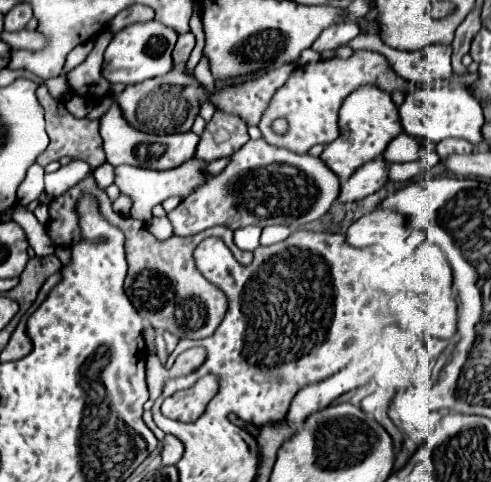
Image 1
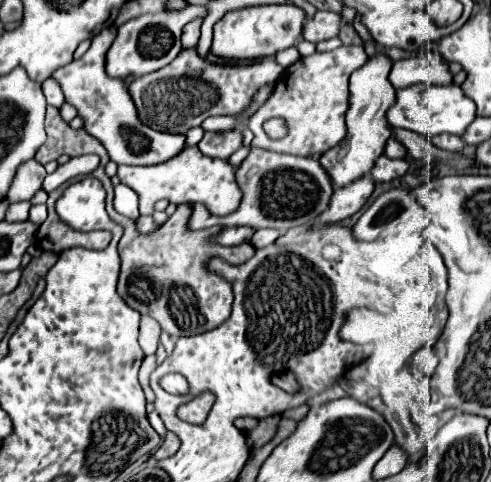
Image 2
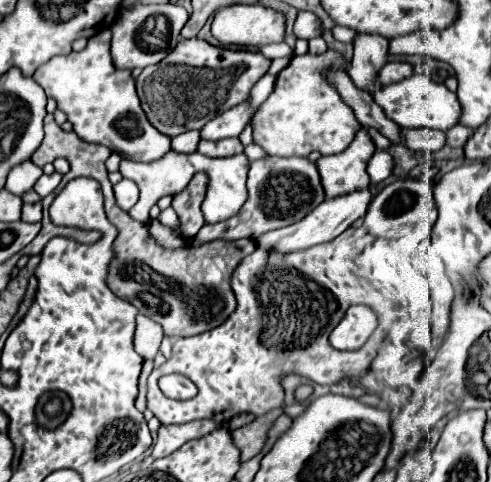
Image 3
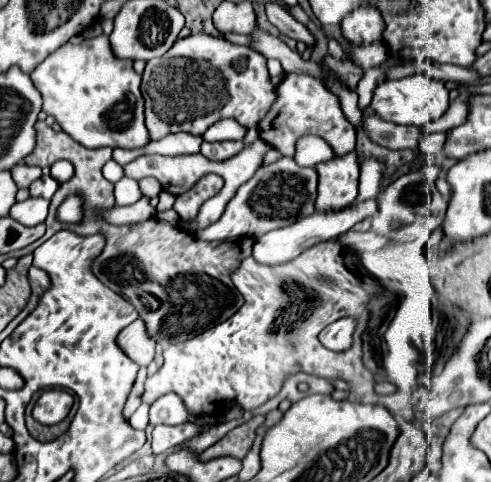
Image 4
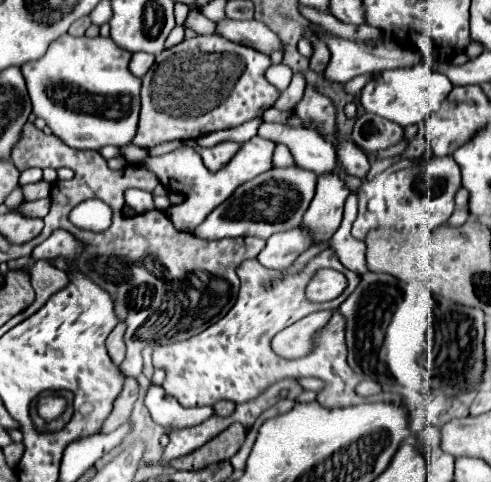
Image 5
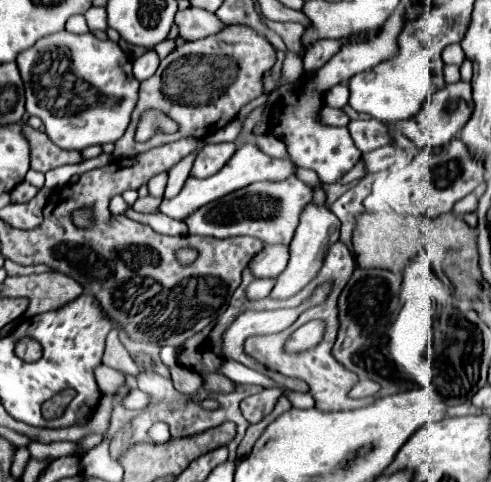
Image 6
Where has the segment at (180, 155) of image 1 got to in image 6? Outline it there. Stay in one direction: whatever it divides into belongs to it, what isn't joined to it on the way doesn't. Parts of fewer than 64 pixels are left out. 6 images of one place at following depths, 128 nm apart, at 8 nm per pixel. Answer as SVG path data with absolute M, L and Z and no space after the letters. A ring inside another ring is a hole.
M68 30L54 32L50 36L40 38L28 50L16 56L16 64L20 76L24 80L26 92L26 112L30 116L38 116L44 126L48 138L62 150L84 150L94 144L116 142L124 128L130 122L130 114L138 100L138 80L132 74L132 60L122 52L122 48L112 40L98 40L92 32L72 34Z

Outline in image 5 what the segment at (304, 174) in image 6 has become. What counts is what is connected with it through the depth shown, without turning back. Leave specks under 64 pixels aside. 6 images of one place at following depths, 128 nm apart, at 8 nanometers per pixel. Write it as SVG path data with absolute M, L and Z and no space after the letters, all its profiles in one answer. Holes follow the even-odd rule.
M276 144L276 150L274 150L274 166L296 166L288 146L284 144Z

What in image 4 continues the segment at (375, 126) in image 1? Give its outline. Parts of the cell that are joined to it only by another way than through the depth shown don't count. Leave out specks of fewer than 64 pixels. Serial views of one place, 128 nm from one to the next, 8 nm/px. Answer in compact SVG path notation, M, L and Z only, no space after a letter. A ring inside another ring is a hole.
M364 4L354 8L350 14L346 14L340 22L344 38L356 44L370 44L376 40L382 40L384 32L384 20L376 6ZM354 152L318 164L316 172L318 172L318 198L316 198L318 212L344 210L354 204L360 176L358 156Z

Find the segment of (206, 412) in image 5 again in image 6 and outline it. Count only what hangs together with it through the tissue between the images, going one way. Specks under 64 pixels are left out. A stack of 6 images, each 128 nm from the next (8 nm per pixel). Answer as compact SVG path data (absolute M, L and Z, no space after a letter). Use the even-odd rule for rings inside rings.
M130 390L128 396L122 400L122 406L126 410L142 410L148 404L148 396L142 390Z

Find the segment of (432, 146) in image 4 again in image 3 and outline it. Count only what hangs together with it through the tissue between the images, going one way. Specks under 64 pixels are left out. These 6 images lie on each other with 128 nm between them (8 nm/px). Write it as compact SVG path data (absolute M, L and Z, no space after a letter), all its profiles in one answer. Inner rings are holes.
M456 124L456 126L446 130L446 146L450 146L450 148L462 148L470 134L472 134L470 128L464 128L464 126Z

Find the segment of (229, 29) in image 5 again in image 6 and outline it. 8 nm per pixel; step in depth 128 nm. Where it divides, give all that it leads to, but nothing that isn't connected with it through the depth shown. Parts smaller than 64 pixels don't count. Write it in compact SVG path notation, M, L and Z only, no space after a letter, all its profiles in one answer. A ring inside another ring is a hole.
M192 6L176 12L176 26L178 26L178 36L188 42L206 38L206 36L218 32L220 28L224 28L224 24L220 20L216 20L216 16L212 12L204 12L204 10L192 8Z

